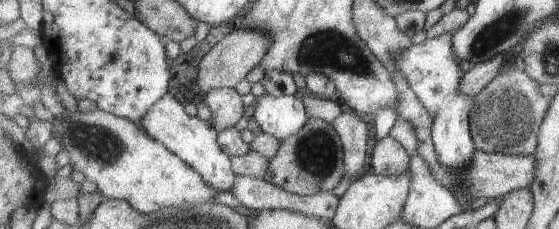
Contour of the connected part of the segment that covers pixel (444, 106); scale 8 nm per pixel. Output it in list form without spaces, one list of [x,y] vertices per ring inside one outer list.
[[[457,31],[447,32],[437,38],[426,38],[421,43],[413,44],[411,48],[399,50],[399,54],[395,54],[395,62],[398,63],[399,73],[410,82],[423,106],[430,110],[433,118],[432,139],[443,166],[455,172],[463,172],[471,166],[478,150],[470,129],[470,116],[476,102],[475,97],[462,92],[466,73],[453,48],[452,40],[455,34]]]

